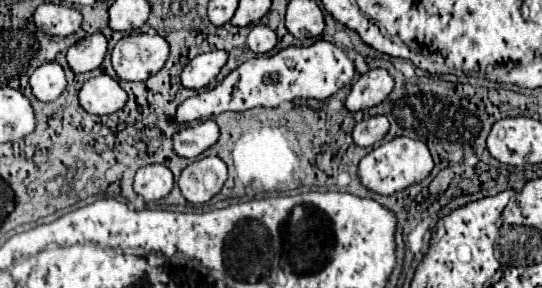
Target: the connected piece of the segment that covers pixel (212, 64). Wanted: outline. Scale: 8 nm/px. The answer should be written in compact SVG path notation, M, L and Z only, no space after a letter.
M213 50L207 54L195 56L181 72L181 82L185 88L201 90L205 88L225 66L227 62L227 52L225 50Z

